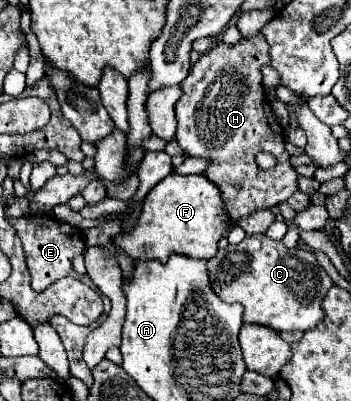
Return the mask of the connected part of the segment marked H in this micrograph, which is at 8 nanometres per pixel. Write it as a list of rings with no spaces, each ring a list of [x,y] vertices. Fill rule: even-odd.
[[[258,33],[256,37],[250,37],[246,41],[240,41],[236,45],[218,43],[212,51],[204,53],[190,69],[190,75],[180,83],[182,97],[176,101],[176,119],[178,119],[178,131],[176,131],[176,143],[188,157],[202,157],[208,161],[208,167],[204,175],[218,185],[222,201],[226,203],[226,215],[230,219],[230,225],[234,227],[238,219],[252,215],[254,211],[272,209],[276,203],[288,201],[290,195],[298,191],[298,175],[294,167],[290,165],[290,155],[286,155],[284,149],[284,129],[276,123],[268,95],[262,87],[262,73],[260,67],[270,63],[268,57],[268,45],[266,39]],[[260,151],[272,153],[276,157],[276,167],[264,171],[256,165],[256,155]]]

